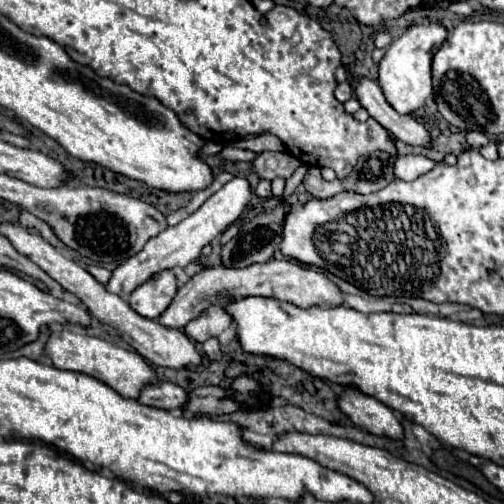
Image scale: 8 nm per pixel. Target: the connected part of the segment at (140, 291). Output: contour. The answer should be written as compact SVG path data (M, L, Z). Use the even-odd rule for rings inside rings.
M166 269L162 273L156 273L148 281L144 281L142 285L138 285L134 289L134 293L130 295L128 303L142 317L156 319L172 303L176 291L178 291L176 275L170 269Z

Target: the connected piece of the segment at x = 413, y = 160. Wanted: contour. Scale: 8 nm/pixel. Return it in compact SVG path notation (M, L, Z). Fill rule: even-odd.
M400 155L398 161L396 161L396 167L394 167L394 175L398 179L404 179L404 181L412 181L412 179L418 179L420 175L424 175L426 171L434 169L438 161L432 161L424 155Z

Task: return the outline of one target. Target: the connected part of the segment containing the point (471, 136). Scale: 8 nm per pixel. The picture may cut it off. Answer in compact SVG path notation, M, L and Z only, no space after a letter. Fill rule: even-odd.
M468 131L466 141L468 141L468 145L472 149L480 149L480 147L484 147L488 143L488 137L484 133L478 133L478 131Z

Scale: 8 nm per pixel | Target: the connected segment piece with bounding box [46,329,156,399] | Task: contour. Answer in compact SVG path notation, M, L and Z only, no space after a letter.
M68 329L54 331L50 335L50 339L46 343L46 355L52 359L52 363L58 369L78 371L78 373L96 377L96 379L104 381L108 387L112 387L116 393L120 393L122 397L128 397L128 399L138 399L138 393L142 391L142 387L156 381L154 367L150 363L146 363L146 359L142 355L122 349L118 345L112 345L104 339L72 333Z

